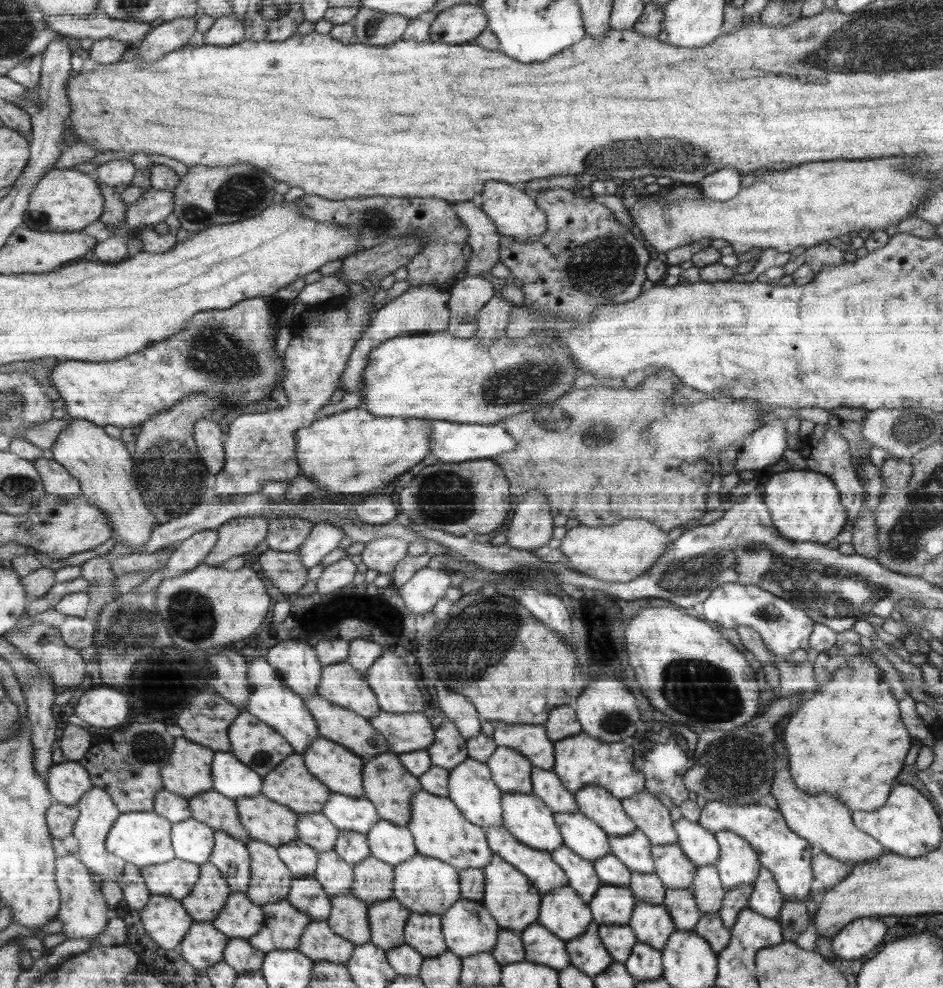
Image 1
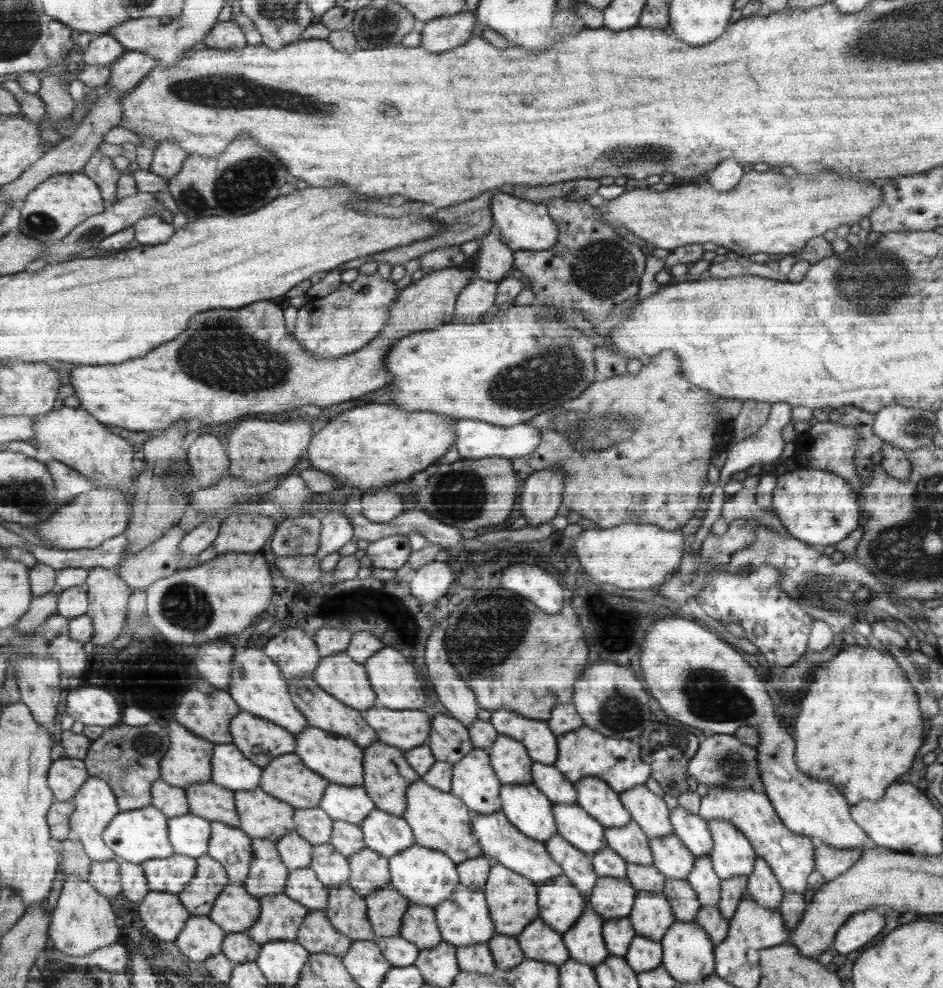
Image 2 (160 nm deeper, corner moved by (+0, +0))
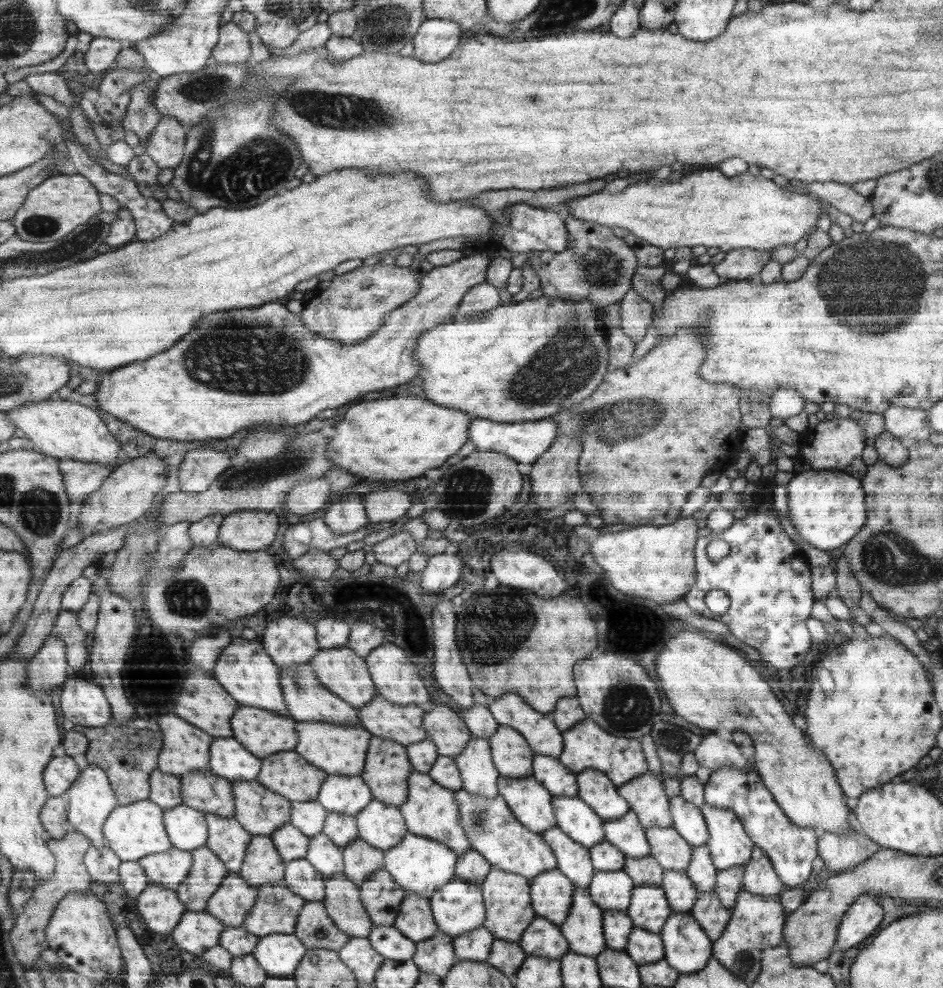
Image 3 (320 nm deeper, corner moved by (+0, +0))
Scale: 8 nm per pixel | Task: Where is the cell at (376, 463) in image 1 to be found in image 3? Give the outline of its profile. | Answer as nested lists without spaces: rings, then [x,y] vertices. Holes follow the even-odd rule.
[[[394,396],[352,406],[336,426],[328,456],[338,468],[370,480],[408,480],[438,468],[468,442],[472,417],[416,396]]]

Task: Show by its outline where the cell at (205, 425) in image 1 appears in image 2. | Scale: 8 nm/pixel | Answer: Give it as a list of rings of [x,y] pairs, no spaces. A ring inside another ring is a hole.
[[[210,433],[200,435],[187,450],[191,475],[202,488],[214,485],[215,480],[228,472],[228,466],[231,466],[228,457],[218,437]]]

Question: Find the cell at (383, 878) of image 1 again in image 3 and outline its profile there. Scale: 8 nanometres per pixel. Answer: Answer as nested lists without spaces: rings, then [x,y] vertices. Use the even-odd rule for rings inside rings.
[[[361,838],[354,839],[352,843],[342,848],[343,873],[354,884],[364,884],[373,872],[384,866],[384,853]]]

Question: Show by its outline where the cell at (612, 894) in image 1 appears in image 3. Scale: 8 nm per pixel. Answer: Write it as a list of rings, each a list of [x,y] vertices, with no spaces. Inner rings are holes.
[[[598,871],[598,876],[593,876],[593,882],[588,888],[588,892],[593,897],[593,900],[602,910],[627,910],[631,903],[631,896],[635,890],[633,880],[623,871]]]

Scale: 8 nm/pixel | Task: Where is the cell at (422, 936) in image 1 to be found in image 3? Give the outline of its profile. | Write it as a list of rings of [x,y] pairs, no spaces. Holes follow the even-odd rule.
[[[410,893],[402,900],[393,926],[415,942],[430,939],[440,930],[434,920],[429,898]]]

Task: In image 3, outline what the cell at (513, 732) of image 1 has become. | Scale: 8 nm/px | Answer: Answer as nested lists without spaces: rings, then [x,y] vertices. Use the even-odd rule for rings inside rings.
[[[506,693],[490,700],[490,708],[498,724],[521,732],[536,754],[552,758],[561,756],[562,734],[551,713],[538,712],[516,693]]]

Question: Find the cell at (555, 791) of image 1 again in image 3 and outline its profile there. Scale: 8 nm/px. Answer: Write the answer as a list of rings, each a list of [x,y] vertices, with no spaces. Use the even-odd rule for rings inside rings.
[[[542,756],[534,760],[534,779],[544,785],[549,792],[558,796],[577,796],[580,786],[577,776],[571,773],[564,764],[552,756]]]

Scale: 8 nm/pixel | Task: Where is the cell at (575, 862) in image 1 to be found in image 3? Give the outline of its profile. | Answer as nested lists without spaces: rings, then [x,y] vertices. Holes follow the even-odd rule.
[[[558,827],[549,828],[541,835],[553,849],[557,869],[565,873],[576,888],[588,889],[594,876],[592,854],[589,848],[575,841]]]

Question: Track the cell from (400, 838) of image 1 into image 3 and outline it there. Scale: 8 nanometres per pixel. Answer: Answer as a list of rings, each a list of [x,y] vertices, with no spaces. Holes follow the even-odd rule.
[[[377,798],[364,811],[358,812],[355,820],[360,838],[383,851],[396,846],[408,832],[400,808]]]

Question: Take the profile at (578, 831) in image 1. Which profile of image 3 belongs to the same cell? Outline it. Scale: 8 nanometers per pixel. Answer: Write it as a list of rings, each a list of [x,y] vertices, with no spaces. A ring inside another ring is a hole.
[[[554,795],[557,827],[588,848],[605,840],[604,820],[578,796]]]

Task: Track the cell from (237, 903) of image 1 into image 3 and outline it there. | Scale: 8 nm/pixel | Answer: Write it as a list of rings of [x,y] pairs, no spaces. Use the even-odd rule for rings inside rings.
[[[229,872],[222,880],[220,888],[209,896],[205,911],[221,920],[226,927],[240,927],[245,922],[250,910],[257,902],[259,889],[249,885],[248,882],[239,875],[239,873]]]

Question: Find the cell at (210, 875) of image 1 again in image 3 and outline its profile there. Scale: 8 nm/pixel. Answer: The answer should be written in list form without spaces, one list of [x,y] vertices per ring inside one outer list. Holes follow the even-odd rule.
[[[206,845],[192,850],[193,866],[190,880],[184,880],[176,892],[190,911],[204,911],[209,896],[214,894],[230,872],[224,861]]]

